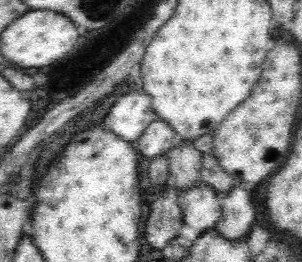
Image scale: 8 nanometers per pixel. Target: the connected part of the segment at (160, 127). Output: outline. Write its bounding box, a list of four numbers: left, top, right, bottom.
[137,118,177,159]

